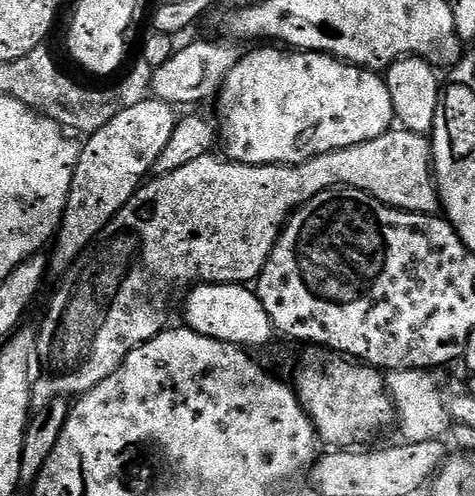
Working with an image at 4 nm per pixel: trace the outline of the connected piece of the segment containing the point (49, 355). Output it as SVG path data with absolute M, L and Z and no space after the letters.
M393 127L387 129L382 135L378 135L378 139L370 139L366 143L358 143L354 147L342 147L338 151L318 155L314 159L303 161L297 165L247 165L227 160L220 155L209 155L202 159L194 159L194 163L186 163L186 167L178 167L178 171L170 171L170 175L165 177L153 176L151 180L136 190L130 203L126 203L126 207L122 211L118 211L118 215L114 215L114 219L110 219L110 223L106 223L102 232L88 244L86 251L80 253L80 258L73 263L71 269L59 278L60 286L57 287L56 294L53 295L52 302L49 303L48 310L44 313L44 322L41 323L40 329L38 328L36 333L35 360L38 362L38 372L34 377L35 396L40 399L53 397L72 399L77 395L91 391L98 383L102 383L102 379L109 377L121 365L130 351L134 351L142 343L146 343L164 332L169 324L168 312L172 309L172 300L176 296L179 298L189 286L201 283L205 285L242 285L255 282L274 251L276 240L280 238L280 230L283 229L285 221L301 205L314 199L314 195L318 195L322 191L341 187L360 189L366 195L378 199L383 205L389 205L391 209L401 209L407 213L435 214L441 208L441 204L440 195L436 192L436 179L432 168L433 148L433 142L425 134L415 133L403 127Z

